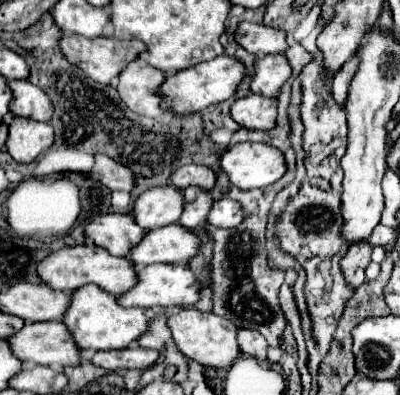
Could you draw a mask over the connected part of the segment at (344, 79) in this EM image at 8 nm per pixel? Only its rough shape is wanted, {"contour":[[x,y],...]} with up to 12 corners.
{"contour":[[352,56],[332,80],[336,102],[344,102],[358,58]]}

